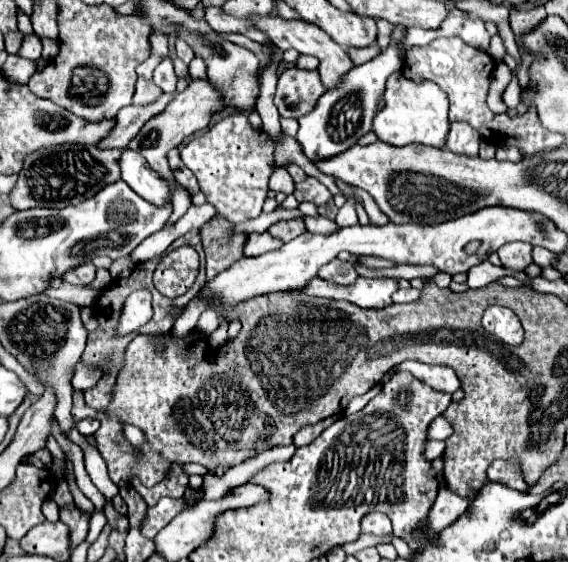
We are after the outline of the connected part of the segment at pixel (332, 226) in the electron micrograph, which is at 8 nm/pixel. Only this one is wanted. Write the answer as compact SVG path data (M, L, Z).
M304 217L306 221L306 229L310 233L316 233L316 235L328 235L328 233L336 233L336 229L340 229L334 221L326 219L326 217Z

